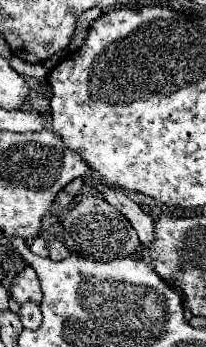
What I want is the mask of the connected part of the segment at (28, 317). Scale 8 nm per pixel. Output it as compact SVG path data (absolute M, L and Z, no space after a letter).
M26 302L20 306L20 320L24 324L24 328L28 330L38 330L42 324L42 312L40 306L36 306L34 302Z

